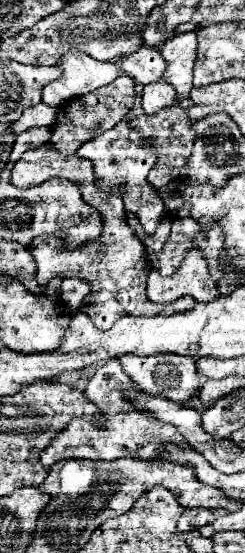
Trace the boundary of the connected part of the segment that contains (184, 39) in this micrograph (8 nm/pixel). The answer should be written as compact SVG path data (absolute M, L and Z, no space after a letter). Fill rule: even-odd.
M182 33L168 39L160 53L168 61L164 81L174 87L178 101L190 99L192 67L196 63L196 33Z

